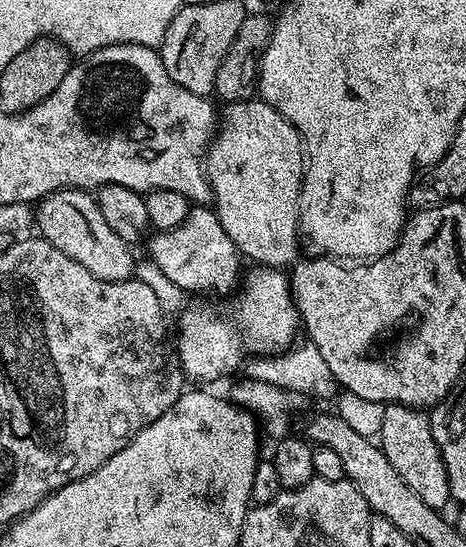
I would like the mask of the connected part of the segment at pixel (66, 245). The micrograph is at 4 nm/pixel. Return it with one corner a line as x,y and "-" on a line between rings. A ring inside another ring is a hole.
61,188
58,192
48,194
36,204
36,232
41,239
47,240
56,250
68,254
72,262
80,262
88,274
96,274
104,282
120,282
129,280
134,276
136,256
133,256
131,245
126,244
120,234
112,231
112,226
104,222
104,214
100,214
100,206
97,199
89,191
80,188

